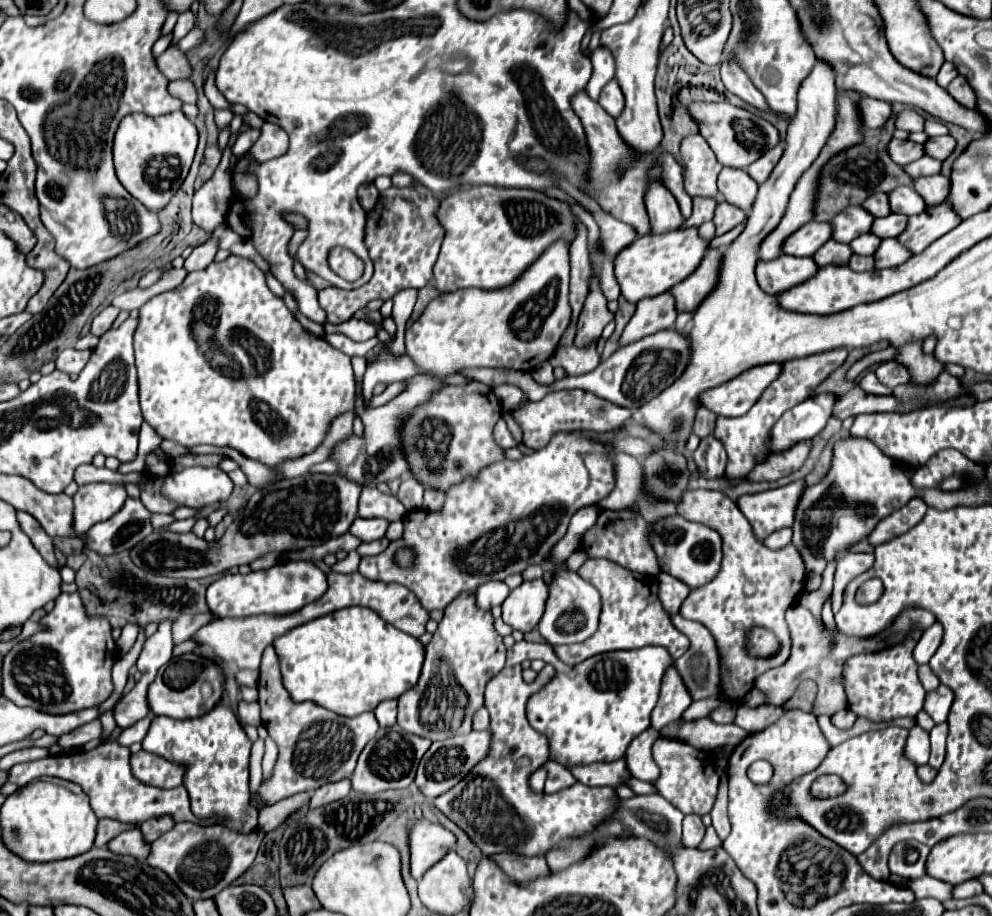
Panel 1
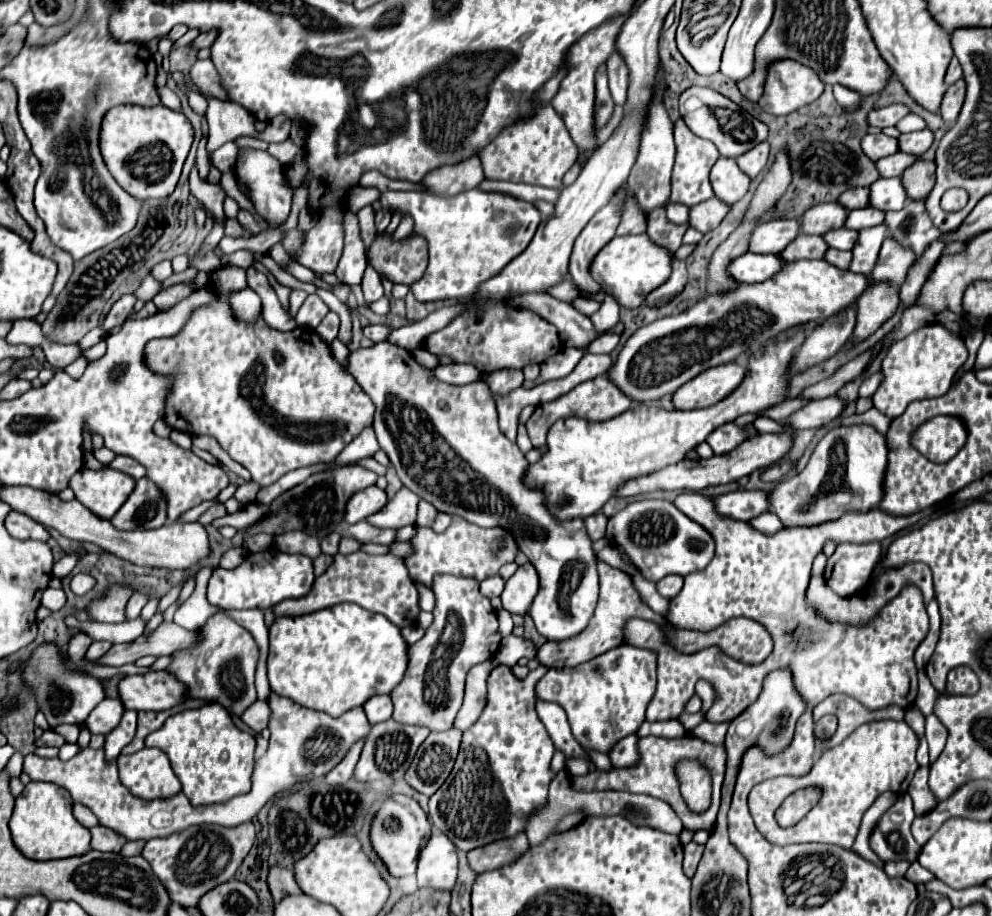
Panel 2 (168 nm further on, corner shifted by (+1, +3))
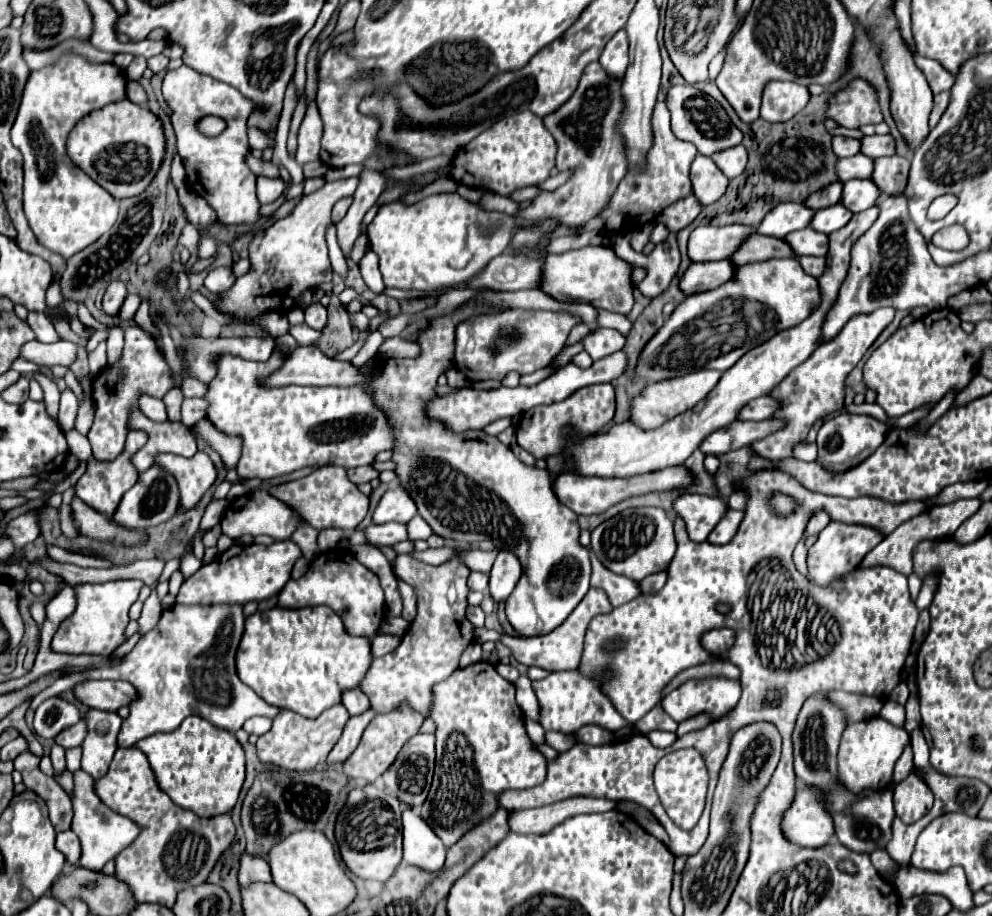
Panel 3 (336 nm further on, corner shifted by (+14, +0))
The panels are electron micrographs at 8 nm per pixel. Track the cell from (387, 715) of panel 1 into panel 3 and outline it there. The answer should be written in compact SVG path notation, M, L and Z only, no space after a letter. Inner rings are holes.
M354 688L350 692L344 692L342 704L350 712L350 716L360 716L362 712L370 710L370 700L368 700L368 696L360 688Z

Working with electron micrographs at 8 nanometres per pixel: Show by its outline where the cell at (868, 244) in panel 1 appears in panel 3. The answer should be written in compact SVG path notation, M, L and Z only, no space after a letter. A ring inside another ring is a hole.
M804 228L800 232L790 232L784 240L792 244L792 250L798 256L826 256L828 254L828 236L816 232L814 228Z

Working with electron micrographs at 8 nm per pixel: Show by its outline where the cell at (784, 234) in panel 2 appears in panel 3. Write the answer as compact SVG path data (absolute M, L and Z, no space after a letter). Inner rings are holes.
M730 224L722 228L700 226L688 240L688 256L692 262L706 262L706 260L726 260L740 248L742 242L754 234L756 228Z

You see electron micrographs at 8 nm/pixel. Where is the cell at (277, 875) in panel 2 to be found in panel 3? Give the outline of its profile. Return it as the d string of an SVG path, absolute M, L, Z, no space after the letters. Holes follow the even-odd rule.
M244 854L242 864L240 864L238 880L240 880L240 886L244 886L244 888L248 888L254 882L272 882L268 862L264 858Z

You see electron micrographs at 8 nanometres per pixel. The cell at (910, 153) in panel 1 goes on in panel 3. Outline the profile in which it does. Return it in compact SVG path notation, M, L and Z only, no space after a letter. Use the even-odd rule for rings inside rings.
M834 136L832 138L832 150L836 152L838 158L856 156L856 154L860 154L860 140L844 138L844 136Z

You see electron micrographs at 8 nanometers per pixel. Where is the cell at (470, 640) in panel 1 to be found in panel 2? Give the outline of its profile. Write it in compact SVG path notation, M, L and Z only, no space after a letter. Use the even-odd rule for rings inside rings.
M441 575L433 579L435 595L433 623L423 639L409 647L409 661L403 681L391 691L393 719L403 725L423 725L431 731L447 731L453 727L455 715L461 709L467 671L499 649L497 613L489 599L481 595L479 581L473 577Z

